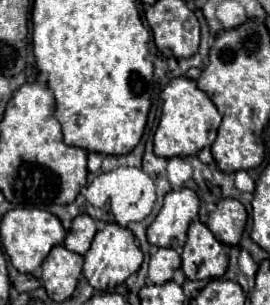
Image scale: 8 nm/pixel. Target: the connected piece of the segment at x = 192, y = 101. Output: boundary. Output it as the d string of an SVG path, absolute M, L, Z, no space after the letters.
M180 76L172 78L168 86L160 94L162 98L162 116L158 130L154 134L154 154L162 158L174 158L174 156L192 156L200 152L206 146L212 146L216 140L216 132L220 126L220 112L212 104L212 100L196 86L194 80Z

